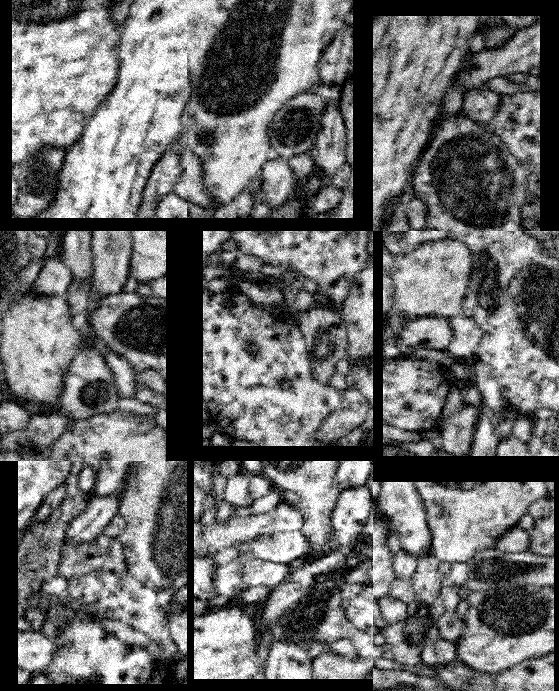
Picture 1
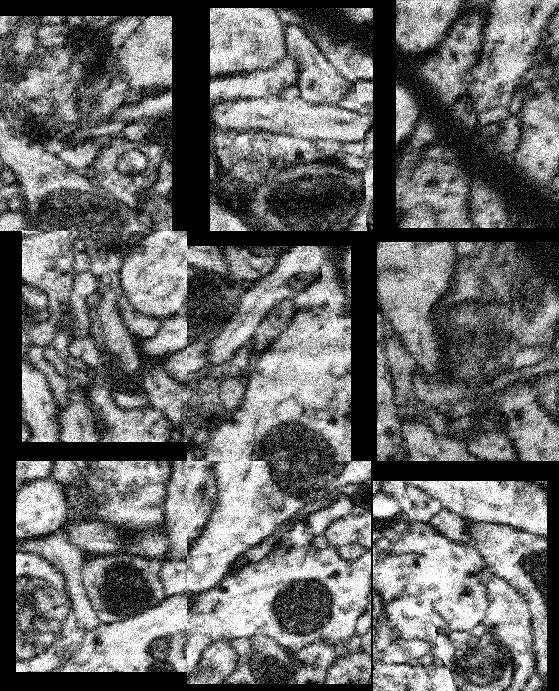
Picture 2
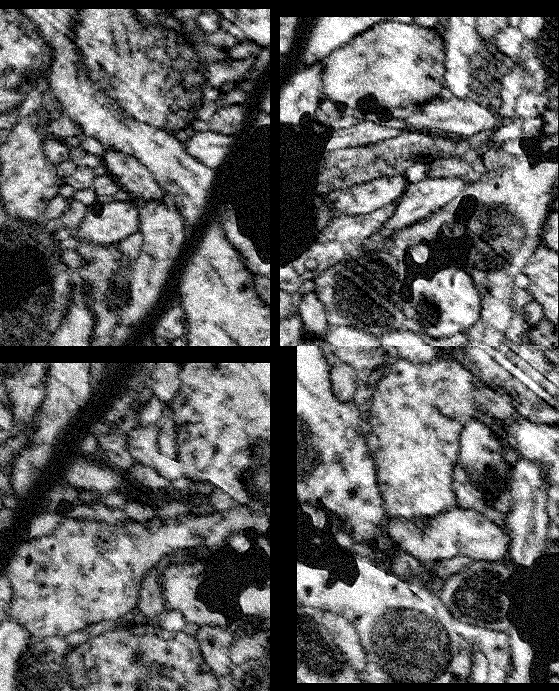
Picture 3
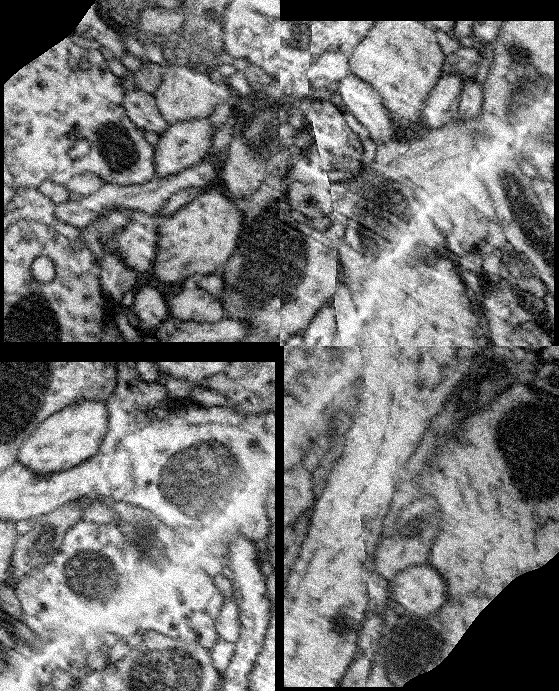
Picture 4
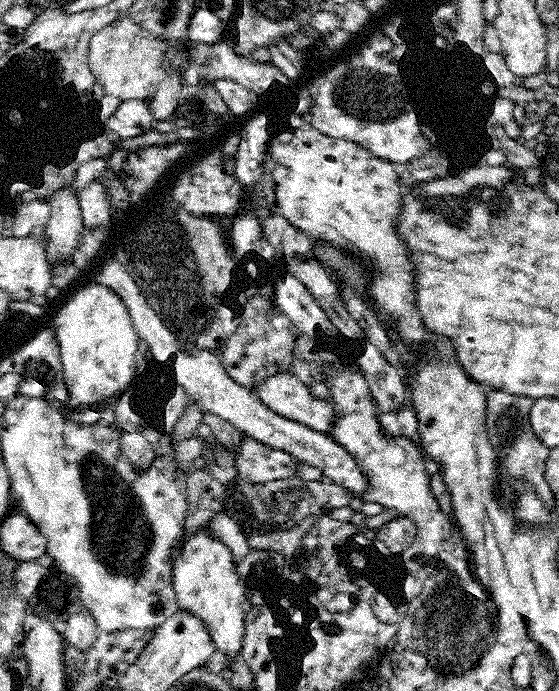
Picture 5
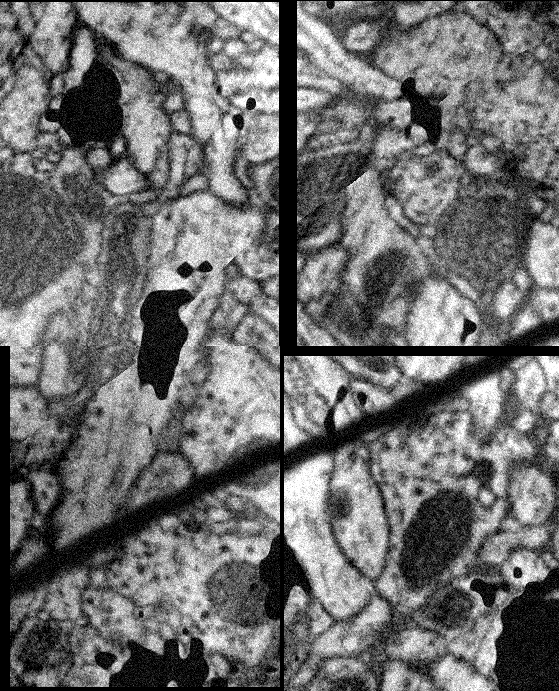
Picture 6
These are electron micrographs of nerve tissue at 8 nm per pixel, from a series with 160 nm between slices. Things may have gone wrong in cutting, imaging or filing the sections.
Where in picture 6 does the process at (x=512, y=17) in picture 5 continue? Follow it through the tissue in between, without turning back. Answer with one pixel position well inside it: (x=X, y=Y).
(x=16, y=117)

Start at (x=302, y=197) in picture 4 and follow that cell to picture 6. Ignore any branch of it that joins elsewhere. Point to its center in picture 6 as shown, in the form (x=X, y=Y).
(x=425, y=187)

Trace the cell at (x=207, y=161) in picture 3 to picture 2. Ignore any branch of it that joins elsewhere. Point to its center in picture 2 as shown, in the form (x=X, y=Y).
(x=321, y=122)

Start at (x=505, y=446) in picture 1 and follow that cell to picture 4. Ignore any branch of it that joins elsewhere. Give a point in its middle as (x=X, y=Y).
(x=181, y=146)

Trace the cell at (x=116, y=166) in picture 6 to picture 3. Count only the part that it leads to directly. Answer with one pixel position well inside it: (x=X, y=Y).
(x=106, y=223)

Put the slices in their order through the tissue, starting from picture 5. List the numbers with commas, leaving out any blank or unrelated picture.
5, 1, 4, 6, 2, 3

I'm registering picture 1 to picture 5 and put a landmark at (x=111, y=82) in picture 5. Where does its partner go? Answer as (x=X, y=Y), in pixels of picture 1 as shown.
(x=458, y=296)

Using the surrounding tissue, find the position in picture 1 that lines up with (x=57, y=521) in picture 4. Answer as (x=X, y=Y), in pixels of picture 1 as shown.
(x=331, y=348)

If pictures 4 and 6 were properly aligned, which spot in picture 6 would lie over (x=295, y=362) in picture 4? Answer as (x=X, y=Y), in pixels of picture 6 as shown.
(x=275, y=355)

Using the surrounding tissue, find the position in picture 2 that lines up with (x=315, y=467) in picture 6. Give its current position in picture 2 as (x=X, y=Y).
(x=230, y=466)

